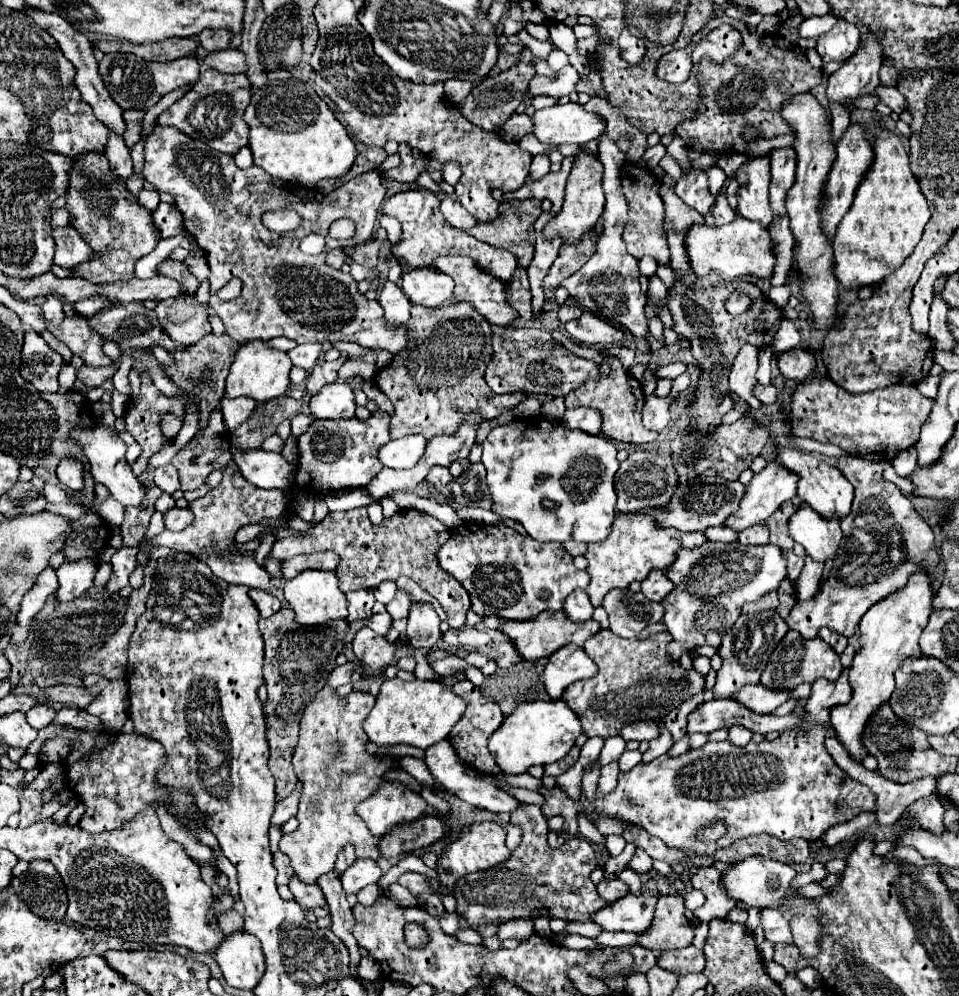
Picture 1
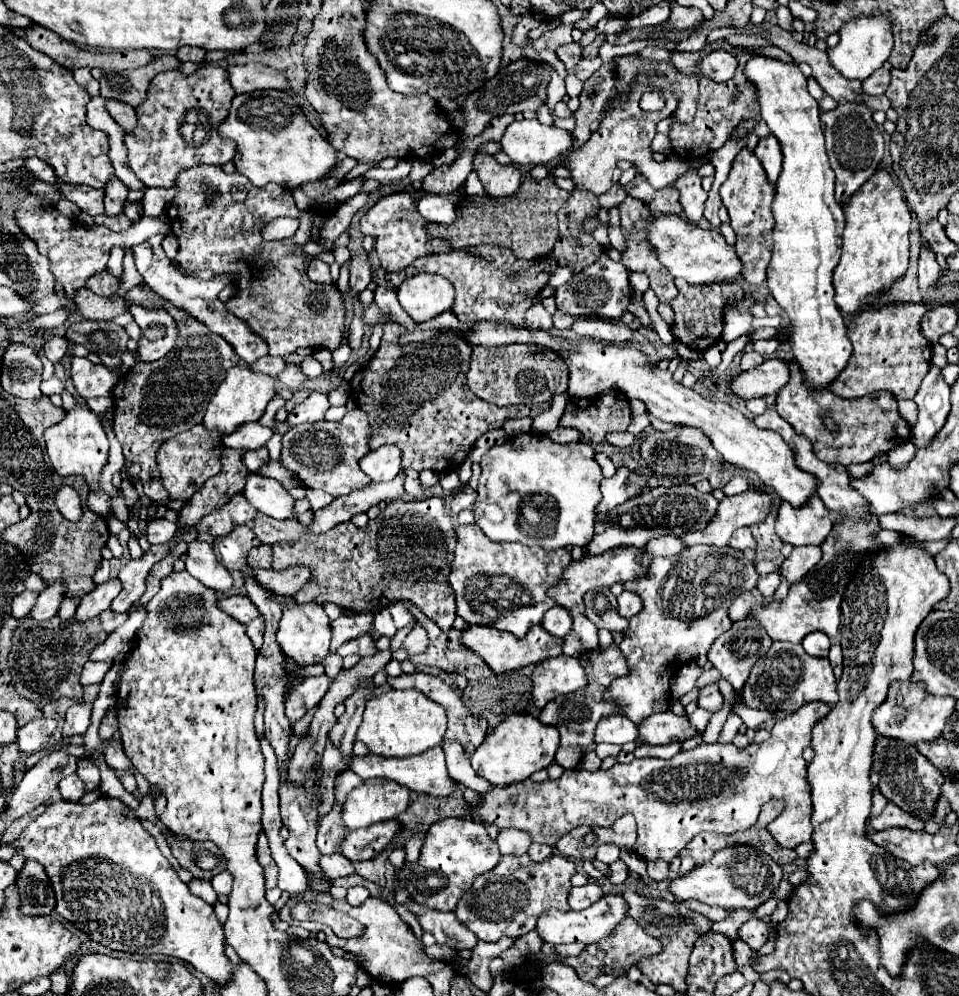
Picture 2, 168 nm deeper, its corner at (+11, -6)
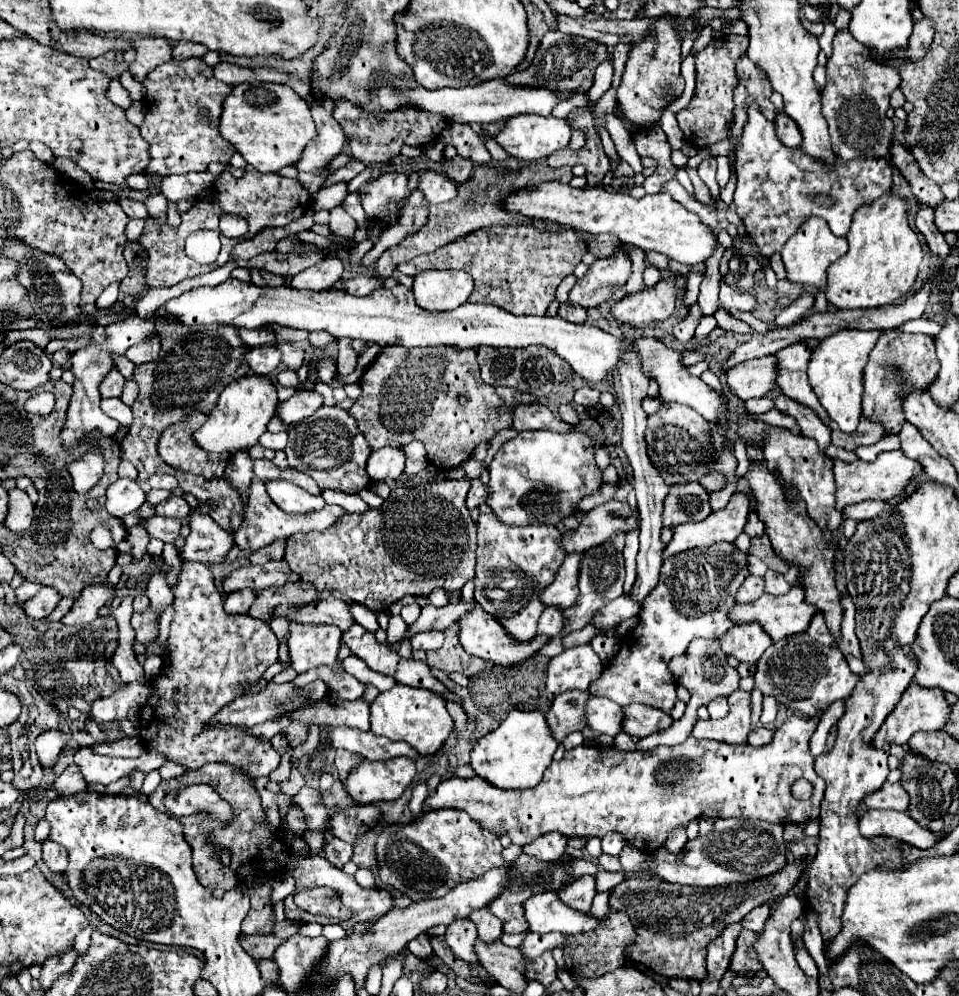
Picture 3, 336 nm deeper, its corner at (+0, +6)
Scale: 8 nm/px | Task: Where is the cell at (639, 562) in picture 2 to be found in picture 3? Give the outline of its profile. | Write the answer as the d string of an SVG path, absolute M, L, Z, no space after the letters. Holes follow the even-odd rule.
M570 553L566 555L562 567L558 569L552 585L542 591L542 605L544 607L558 607L566 609L572 607L578 599L578 569L580 569L582 555Z

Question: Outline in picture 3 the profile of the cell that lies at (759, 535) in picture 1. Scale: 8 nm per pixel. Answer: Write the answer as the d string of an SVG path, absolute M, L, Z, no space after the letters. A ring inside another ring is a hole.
M754 511L748 515L748 523L744 527L744 533L748 533L750 537L760 537L762 533L766 533L766 525L758 519L758 515Z

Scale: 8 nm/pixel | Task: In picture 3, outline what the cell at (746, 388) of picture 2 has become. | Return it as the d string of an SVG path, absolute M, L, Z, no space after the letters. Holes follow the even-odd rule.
M766 355L752 361L742 361L726 371L730 393L740 401L752 397L766 397L776 383L776 359Z

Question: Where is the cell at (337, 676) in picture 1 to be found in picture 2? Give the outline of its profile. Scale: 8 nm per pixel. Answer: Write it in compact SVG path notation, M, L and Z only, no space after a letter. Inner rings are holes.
M325 673L319 677L305 677L301 685L297 685L285 699L285 717L293 725L299 721L311 707L315 707L323 695L329 691L333 679L329 679Z

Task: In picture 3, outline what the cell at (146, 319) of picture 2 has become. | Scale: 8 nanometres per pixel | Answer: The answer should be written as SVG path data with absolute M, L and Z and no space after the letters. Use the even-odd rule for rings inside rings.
M160 337L130 347L130 349L126 351L126 357L128 357L134 365L142 365L142 363L154 361L154 359L158 357L158 351L160 351Z

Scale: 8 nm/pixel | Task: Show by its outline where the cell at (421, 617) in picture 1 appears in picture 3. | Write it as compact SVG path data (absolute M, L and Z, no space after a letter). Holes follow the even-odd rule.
M424 631L424 633L418 633L414 635L412 639L412 647L414 649L424 649L424 651L434 651L434 649L440 649L442 643L444 643L444 633L442 631Z

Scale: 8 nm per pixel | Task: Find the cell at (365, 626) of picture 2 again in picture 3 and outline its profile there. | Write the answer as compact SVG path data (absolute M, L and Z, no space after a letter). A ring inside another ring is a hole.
M334 597L314 601L308 605L276 605L272 617L286 617L290 623L306 623L306 625L336 625L342 631L354 623L350 615L350 605L338 601Z

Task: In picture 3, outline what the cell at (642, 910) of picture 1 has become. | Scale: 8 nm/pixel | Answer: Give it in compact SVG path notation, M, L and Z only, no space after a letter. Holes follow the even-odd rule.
M536 893L524 901L524 917L534 933L558 931L564 935L576 935L592 931L600 919L588 919L586 913L566 907L556 893Z

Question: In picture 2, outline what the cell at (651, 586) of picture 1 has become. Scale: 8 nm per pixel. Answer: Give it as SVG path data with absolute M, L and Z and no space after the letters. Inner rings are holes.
M623 591L619 597L617 597L617 601L619 601L619 615L623 615L623 617L633 617L633 615L637 615L639 611L641 611L641 607L643 607L643 601L639 599L639 595L635 595L635 593L631 593L631 591Z

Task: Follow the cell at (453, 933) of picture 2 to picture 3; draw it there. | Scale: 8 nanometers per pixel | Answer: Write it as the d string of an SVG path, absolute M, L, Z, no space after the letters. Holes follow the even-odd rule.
M456 919L452 925L448 925L446 929L446 943L448 947L454 951L456 957L460 957L462 961L476 965L476 953L474 953L474 941L476 941L478 933L476 933L476 925L470 919Z

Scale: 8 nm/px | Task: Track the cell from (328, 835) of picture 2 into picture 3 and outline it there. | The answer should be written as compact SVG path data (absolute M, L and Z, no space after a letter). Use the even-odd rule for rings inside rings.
M338 749L338 751L336 751L336 769L338 769L340 781L344 781L346 775L348 775L348 771L350 771L354 765L358 765L360 761L362 761L360 755L354 755L354 753L350 753L350 751Z

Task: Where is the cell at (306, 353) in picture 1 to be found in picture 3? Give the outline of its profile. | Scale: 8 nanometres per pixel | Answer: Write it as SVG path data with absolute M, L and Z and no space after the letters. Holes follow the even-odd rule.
M274 345L252 347L246 353L246 363L256 375L270 375L276 371L276 365L280 363L280 351Z

